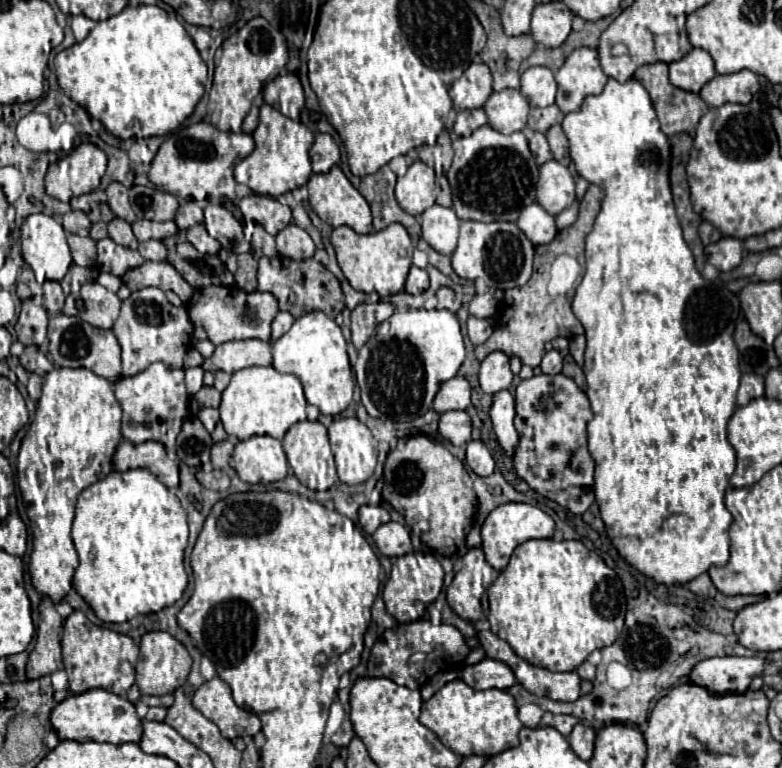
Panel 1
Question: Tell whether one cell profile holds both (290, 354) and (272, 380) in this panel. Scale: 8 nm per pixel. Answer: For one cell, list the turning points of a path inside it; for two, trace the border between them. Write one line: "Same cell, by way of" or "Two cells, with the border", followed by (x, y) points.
Two cells, with the border (272, 366), (278, 373), (292, 374), (300, 379), (307, 404)

